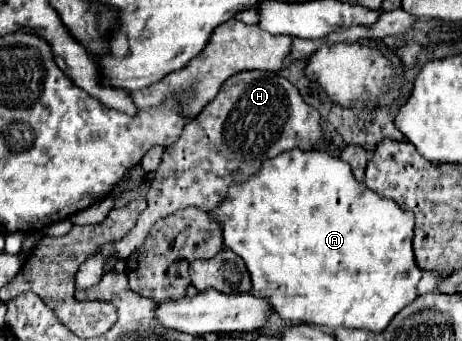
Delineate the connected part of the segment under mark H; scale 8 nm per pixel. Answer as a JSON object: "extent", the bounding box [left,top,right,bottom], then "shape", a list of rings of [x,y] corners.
{"extent":[75,71,321,289],"shape":[[[241,71],[229,77],[215,99],[185,125],[179,141],[165,149],[161,165],[147,189],[147,209],[141,213],[133,231],[119,245],[111,245],[111,249],[103,247],[101,253],[89,257],[75,275],[75,287],[89,289],[103,277],[107,253],[119,253],[119,259],[129,259],[145,243],[157,219],[185,207],[215,209],[227,199],[229,187],[251,179],[263,161],[291,149],[315,149],[321,137],[317,109],[309,107],[299,91],[279,73]]]}

